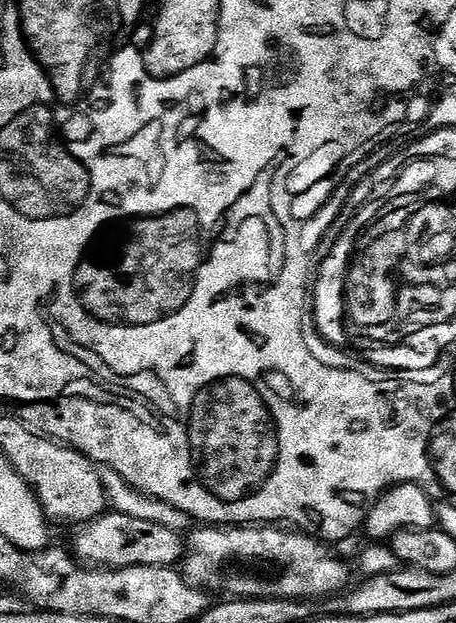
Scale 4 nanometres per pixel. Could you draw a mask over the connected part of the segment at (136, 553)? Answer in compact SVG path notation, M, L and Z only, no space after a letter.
M106 511L105 515L84 525L71 543L78 561L103 568L130 568L155 566L168 568L176 565L187 551L186 541L173 528L157 520L144 520L141 516L128 516L125 512Z

